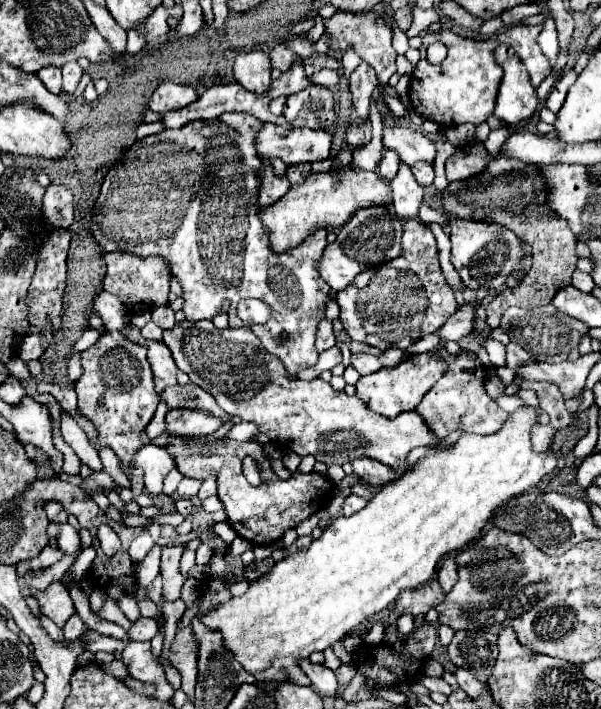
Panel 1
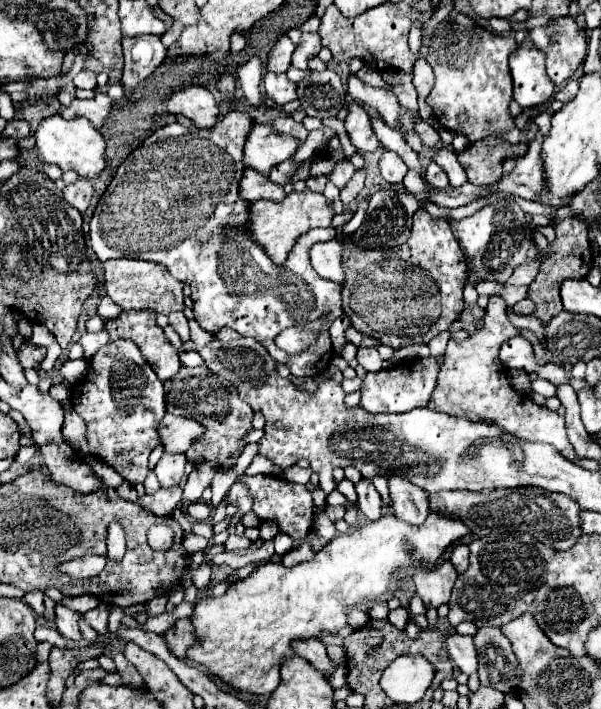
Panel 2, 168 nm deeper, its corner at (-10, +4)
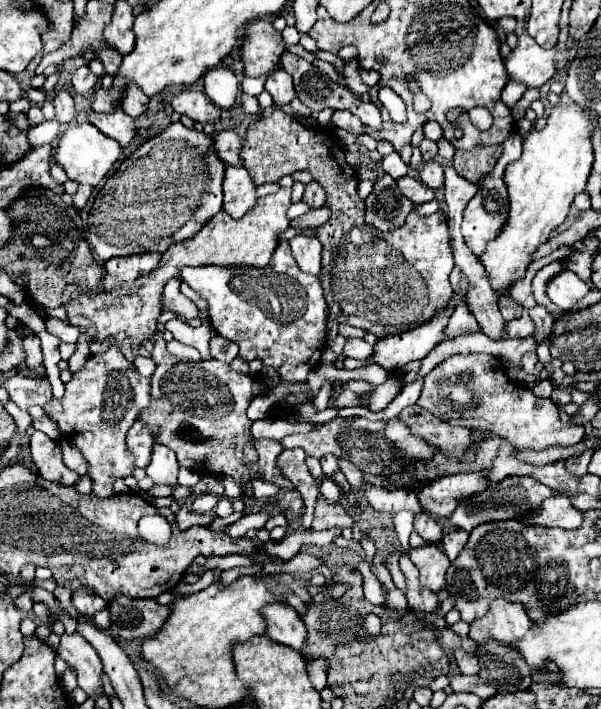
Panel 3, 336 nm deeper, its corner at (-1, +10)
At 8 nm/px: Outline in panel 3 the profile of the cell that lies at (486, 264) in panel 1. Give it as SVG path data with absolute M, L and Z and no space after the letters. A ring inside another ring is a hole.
M511 132L509 138L505 138L503 142L503 154L497 162L497 166L493 168L493 176L489 176L489 184L485 184L485 188L479 188L477 196L473 196L463 212L463 224L461 224L461 232L463 232L463 238L465 238L465 244L471 248L471 252L475 256L481 256L487 248L489 242L493 242L497 238L497 234L501 232L501 228L505 226L505 220L509 216L509 198L507 198L507 186L503 182L503 172L505 172L505 166L517 158L521 158L521 136L519 132Z

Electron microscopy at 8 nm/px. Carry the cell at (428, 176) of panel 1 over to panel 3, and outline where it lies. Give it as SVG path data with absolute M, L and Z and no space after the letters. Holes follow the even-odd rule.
M435 160L425 162L423 168L419 170L419 180L421 180L425 186L433 188L433 190L443 188L443 168L441 168L441 164L435 162Z

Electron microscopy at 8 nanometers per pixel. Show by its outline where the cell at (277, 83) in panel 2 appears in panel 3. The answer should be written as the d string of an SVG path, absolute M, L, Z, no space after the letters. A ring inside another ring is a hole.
M277 68L265 82L265 90L273 96L275 104L289 104L295 98L295 90L293 90L293 80L291 76L283 70Z

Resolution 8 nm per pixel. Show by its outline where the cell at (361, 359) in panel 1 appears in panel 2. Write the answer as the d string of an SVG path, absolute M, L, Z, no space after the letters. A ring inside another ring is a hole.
M358 348L358 362L364 366L368 372L378 372L382 368L382 358L376 348Z

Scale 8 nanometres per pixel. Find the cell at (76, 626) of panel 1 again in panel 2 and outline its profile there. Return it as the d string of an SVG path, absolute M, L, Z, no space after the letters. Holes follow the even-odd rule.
M100 604L100 606L96 606L94 610L90 610L90 612L84 614L86 622L88 622L88 624L90 624L90 626L100 634L100 636L106 634L108 616L110 616L110 604Z

